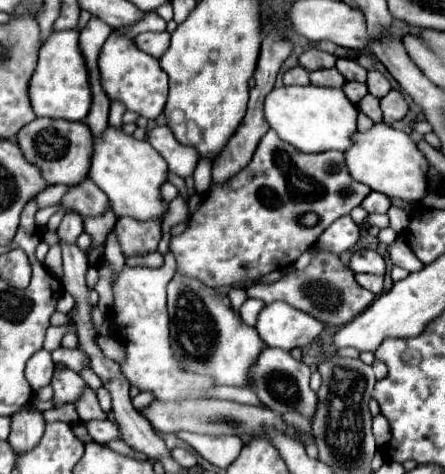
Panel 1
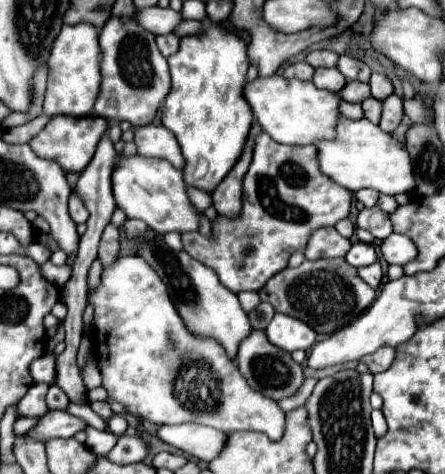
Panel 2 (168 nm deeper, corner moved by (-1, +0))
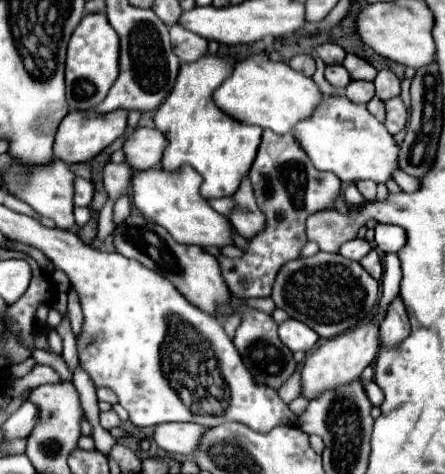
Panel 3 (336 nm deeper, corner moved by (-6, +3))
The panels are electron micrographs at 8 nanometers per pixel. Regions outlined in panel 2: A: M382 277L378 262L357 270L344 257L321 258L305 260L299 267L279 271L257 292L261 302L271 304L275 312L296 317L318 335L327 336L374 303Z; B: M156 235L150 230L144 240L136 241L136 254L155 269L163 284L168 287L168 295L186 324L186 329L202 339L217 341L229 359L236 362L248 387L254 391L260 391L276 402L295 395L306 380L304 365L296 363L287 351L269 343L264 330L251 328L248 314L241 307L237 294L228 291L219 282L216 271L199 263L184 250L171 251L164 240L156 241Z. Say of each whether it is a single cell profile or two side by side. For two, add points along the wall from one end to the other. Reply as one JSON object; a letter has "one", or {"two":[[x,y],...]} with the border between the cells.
{"A":{"two":[[358,270],[357,273],[375,290]]},"B":{"two":[[253,328],[238,345],[235,360]]}}

